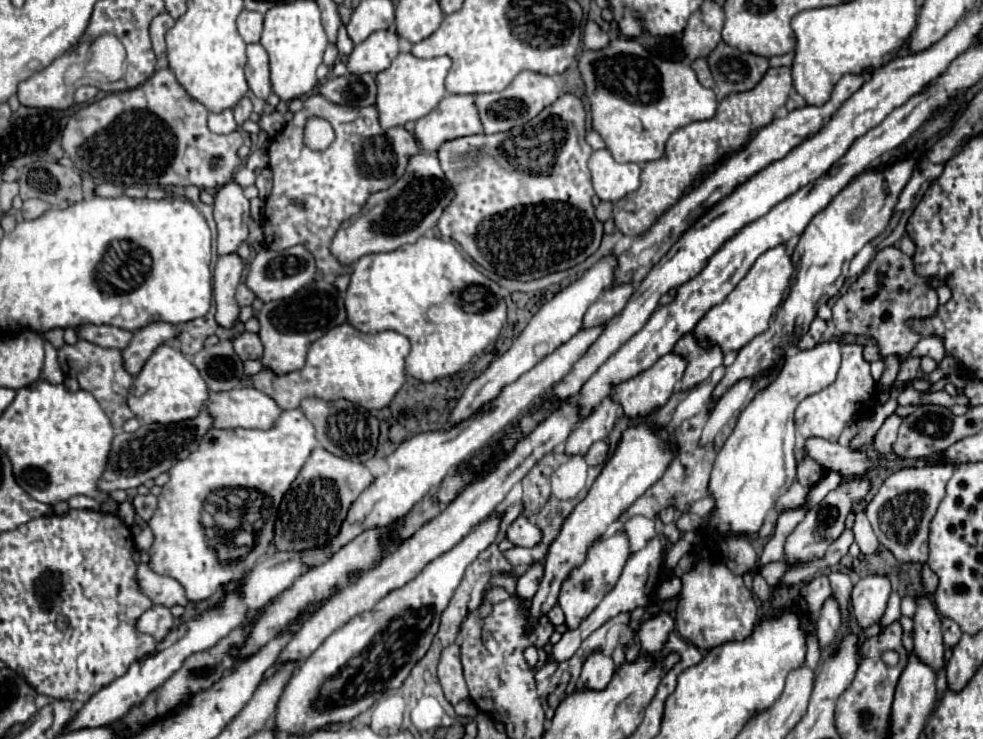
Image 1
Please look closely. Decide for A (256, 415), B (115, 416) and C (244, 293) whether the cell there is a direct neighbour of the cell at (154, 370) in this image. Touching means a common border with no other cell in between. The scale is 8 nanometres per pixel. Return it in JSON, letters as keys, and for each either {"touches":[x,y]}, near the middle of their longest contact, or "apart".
{"A":{"touches":[206,400]},"B":{"touches":[127,398]},"C":"apart"}

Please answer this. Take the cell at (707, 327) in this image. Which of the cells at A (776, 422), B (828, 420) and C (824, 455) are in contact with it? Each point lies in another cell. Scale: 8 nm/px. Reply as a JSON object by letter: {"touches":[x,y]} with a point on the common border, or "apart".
{"A":"apart","B":"apart","C":"apart"}

